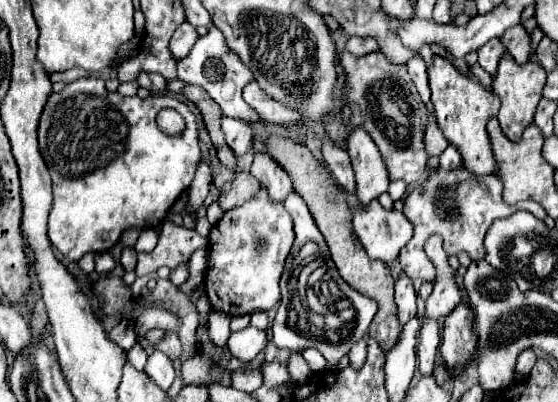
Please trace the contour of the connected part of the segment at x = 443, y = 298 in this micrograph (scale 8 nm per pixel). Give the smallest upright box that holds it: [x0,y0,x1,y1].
[425,236,463,320]

